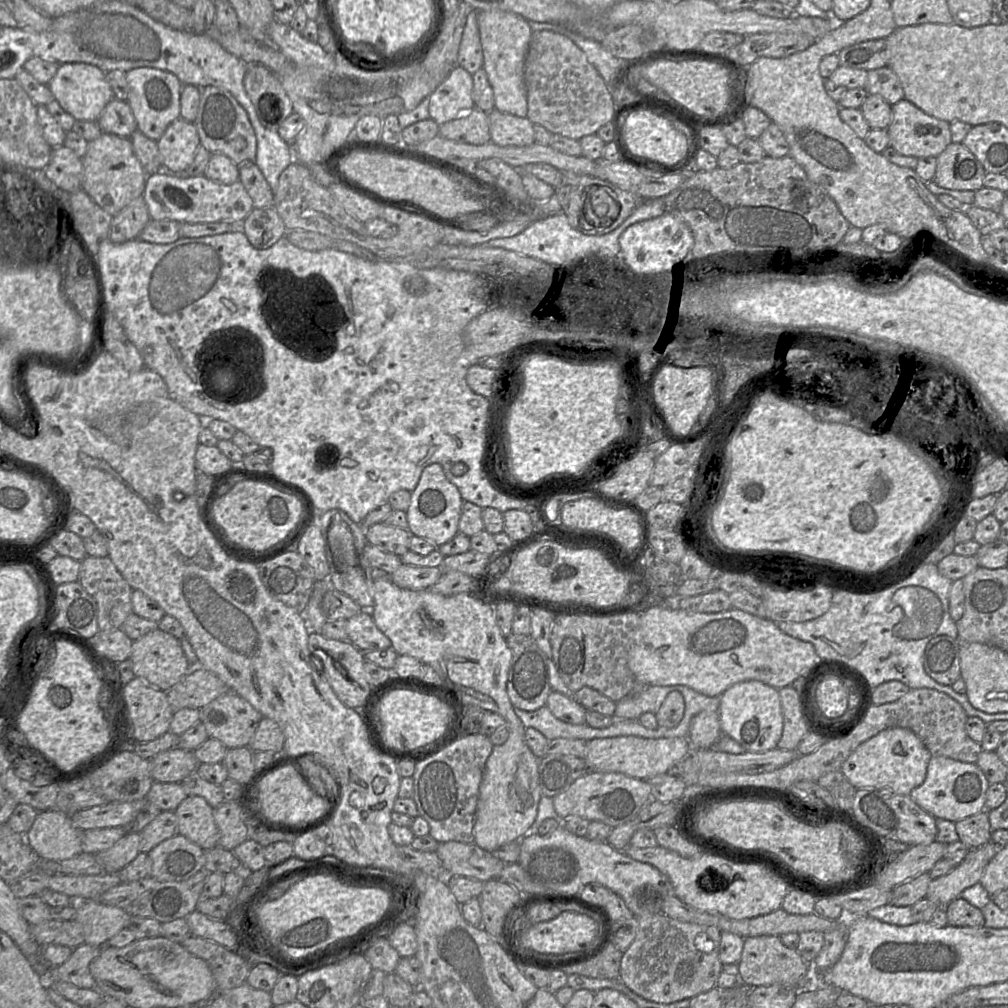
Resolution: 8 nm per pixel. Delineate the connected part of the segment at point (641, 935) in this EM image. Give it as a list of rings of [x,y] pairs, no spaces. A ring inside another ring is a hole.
[[[663,913],[639,914],[634,917],[638,922],[637,934],[623,953],[619,976],[629,989],[648,1001],[670,1004],[683,999],[691,999],[716,986],[723,969],[719,959],[721,931],[717,927],[682,922]]]

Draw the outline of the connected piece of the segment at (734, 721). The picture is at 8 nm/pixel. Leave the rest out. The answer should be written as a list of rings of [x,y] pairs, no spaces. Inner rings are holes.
[[[759,680],[737,682],[720,695],[718,713],[722,733],[739,742],[747,752],[764,752],[777,747],[783,732],[779,689]]]

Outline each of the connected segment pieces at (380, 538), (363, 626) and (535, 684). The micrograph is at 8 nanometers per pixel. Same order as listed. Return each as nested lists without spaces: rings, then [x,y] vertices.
[[[381,523],[366,529],[368,544],[397,556],[401,556],[409,550],[410,536],[408,529],[385,526]]]
[[[369,610],[347,619],[346,628],[348,641],[363,653],[391,647],[391,641],[377,628]]]
[[[512,634],[506,638],[506,642],[512,653],[507,692],[513,707],[531,712],[545,706],[552,691],[548,675],[547,656],[530,635]]]

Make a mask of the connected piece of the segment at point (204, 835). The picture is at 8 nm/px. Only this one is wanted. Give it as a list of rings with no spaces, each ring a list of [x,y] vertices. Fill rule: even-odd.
[[[188,795],[176,808],[178,833],[204,850],[219,844],[214,808],[201,796]]]

